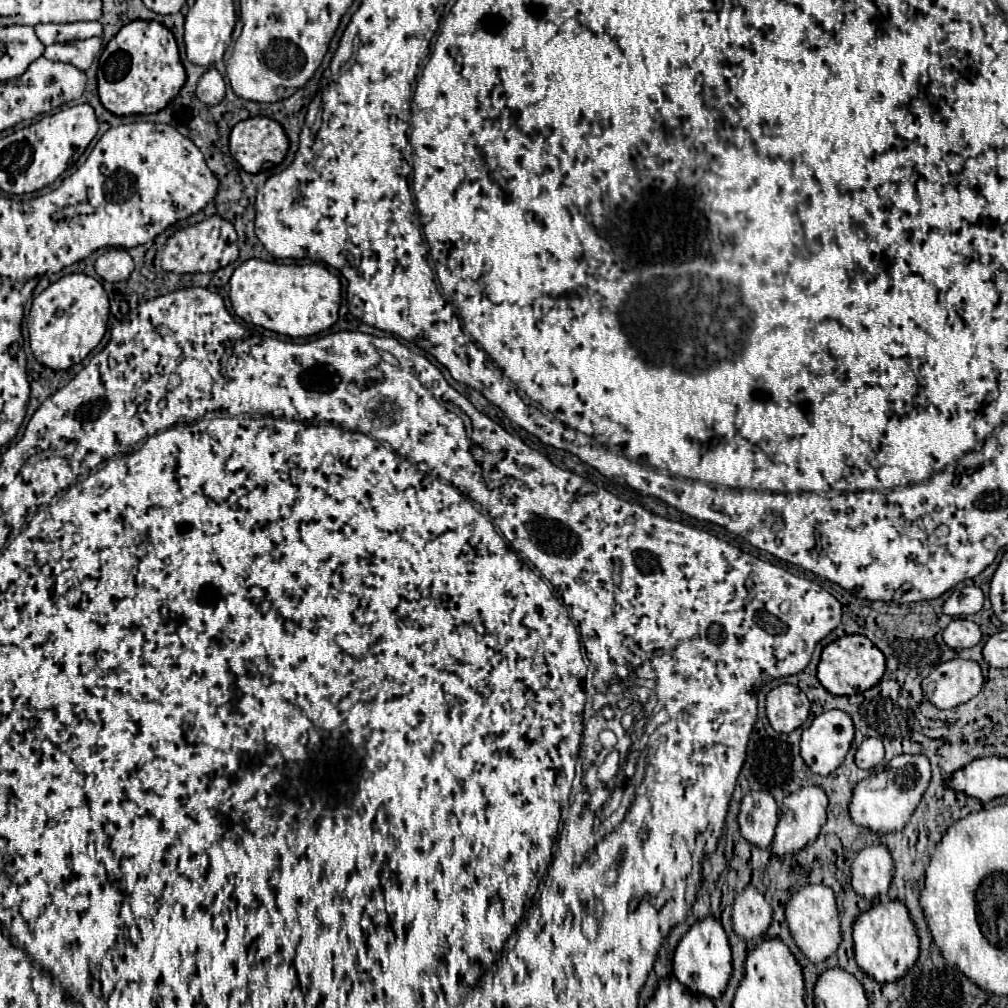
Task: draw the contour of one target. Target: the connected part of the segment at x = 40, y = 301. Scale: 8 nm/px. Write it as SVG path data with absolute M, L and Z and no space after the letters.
M67 274L43 290L31 306L29 314L29 344L35 354L35 360L51 370L67 370L71 364L79 364L105 336L109 318L109 298L103 290L103 284L87 274Z

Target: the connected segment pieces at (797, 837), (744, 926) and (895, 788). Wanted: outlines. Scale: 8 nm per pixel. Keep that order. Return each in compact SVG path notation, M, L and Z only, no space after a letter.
M803 786L801 790L789 794L781 804L781 820L777 824L777 832L773 838L773 854L791 856L805 848L809 842L817 840L823 824L827 822L827 806L829 798L821 786Z
M747 886L733 904L733 930L745 940L761 938L773 920L773 908L761 892Z
M901 754L889 762L889 766L885 768L885 776L887 782L883 788L877 786L877 774L875 776L871 774L869 778L861 780L853 792L853 800L849 806L853 822L873 832L895 832L901 830L911 820L911 814L915 812L917 804L921 802L929 786L931 764L929 758L923 754L915 754L915 756Z

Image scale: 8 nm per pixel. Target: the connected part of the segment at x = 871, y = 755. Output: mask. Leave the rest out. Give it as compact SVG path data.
M867 738L863 740L863 744L857 748L857 754L855 754L855 764L863 770L871 770L875 768L881 760L883 760L883 742L879 738Z

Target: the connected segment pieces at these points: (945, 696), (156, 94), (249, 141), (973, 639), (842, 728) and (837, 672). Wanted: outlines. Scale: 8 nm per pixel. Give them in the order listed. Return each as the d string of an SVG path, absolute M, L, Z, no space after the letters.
M949 660L939 664L931 676L923 680L923 690L929 702L947 710L965 704L983 688L983 672L975 660Z
M135 20L121 28L99 58L99 98L117 116L153 114L165 108L183 88L187 76L175 36L159 22Z
M255 116L239 122L233 128L229 148L245 172L257 174L267 162L279 164L285 158L289 150L289 138L275 120Z
M957 618L953 620L945 632L943 632L943 640L949 648L953 650L963 650L963 648L973 648L981 642L983 634L981 634L981 628L971 622L971 620L965 620L965 618Z
M827 710L801 736L801 756L815 774L839 768L855 736L853 718L843 710Z
M853 634L853 636L843 636L823 648L821 662L817 668L817 678L831 694L853 696L879 684L879 680L883 678L883 672L885 672L883 652L867 636Z

